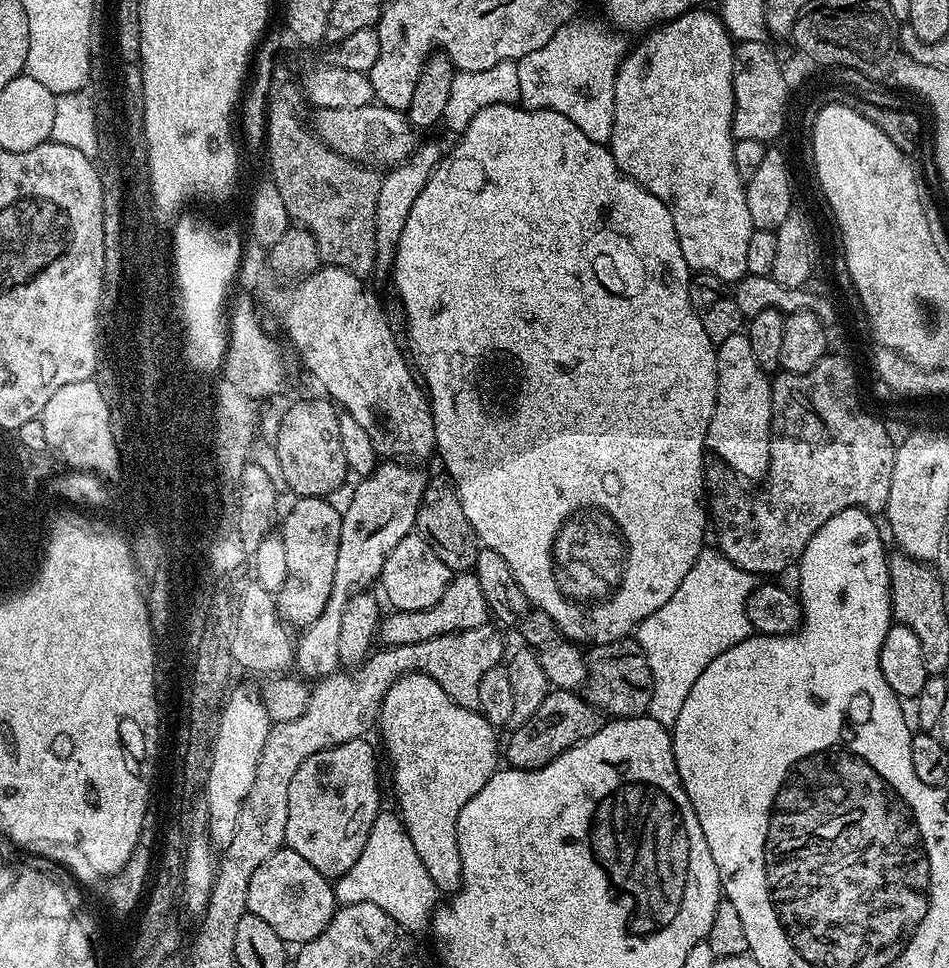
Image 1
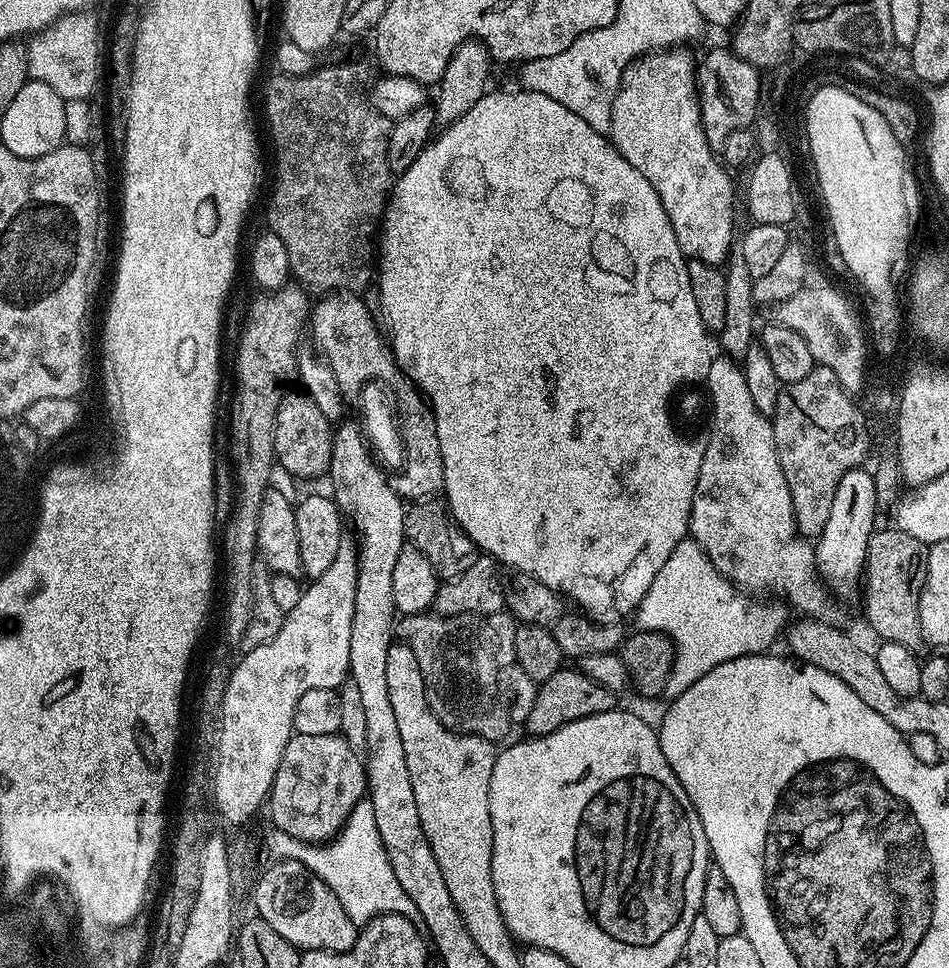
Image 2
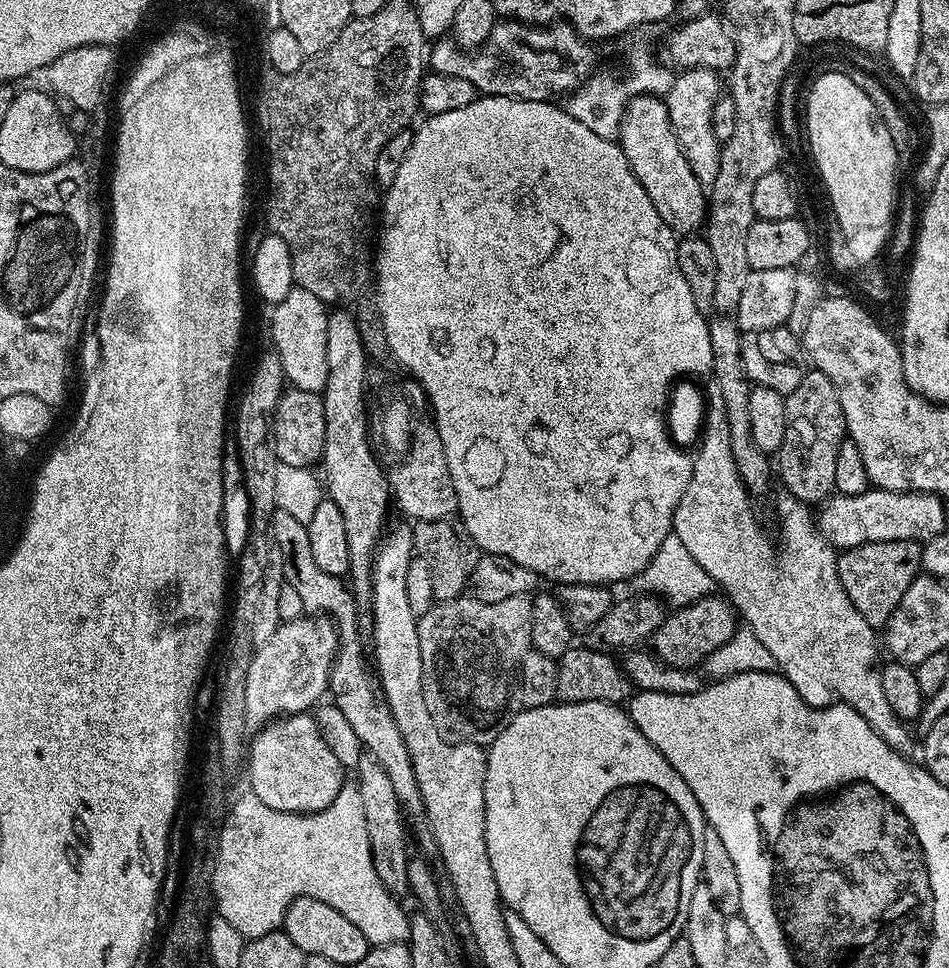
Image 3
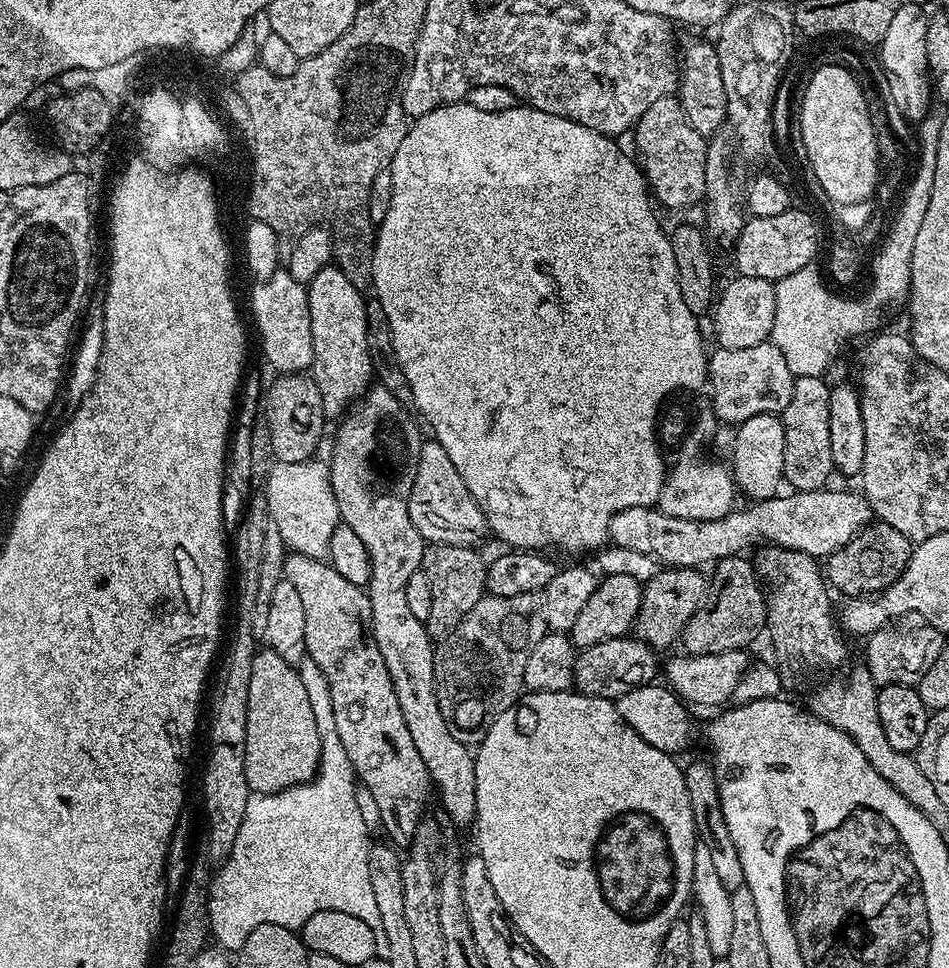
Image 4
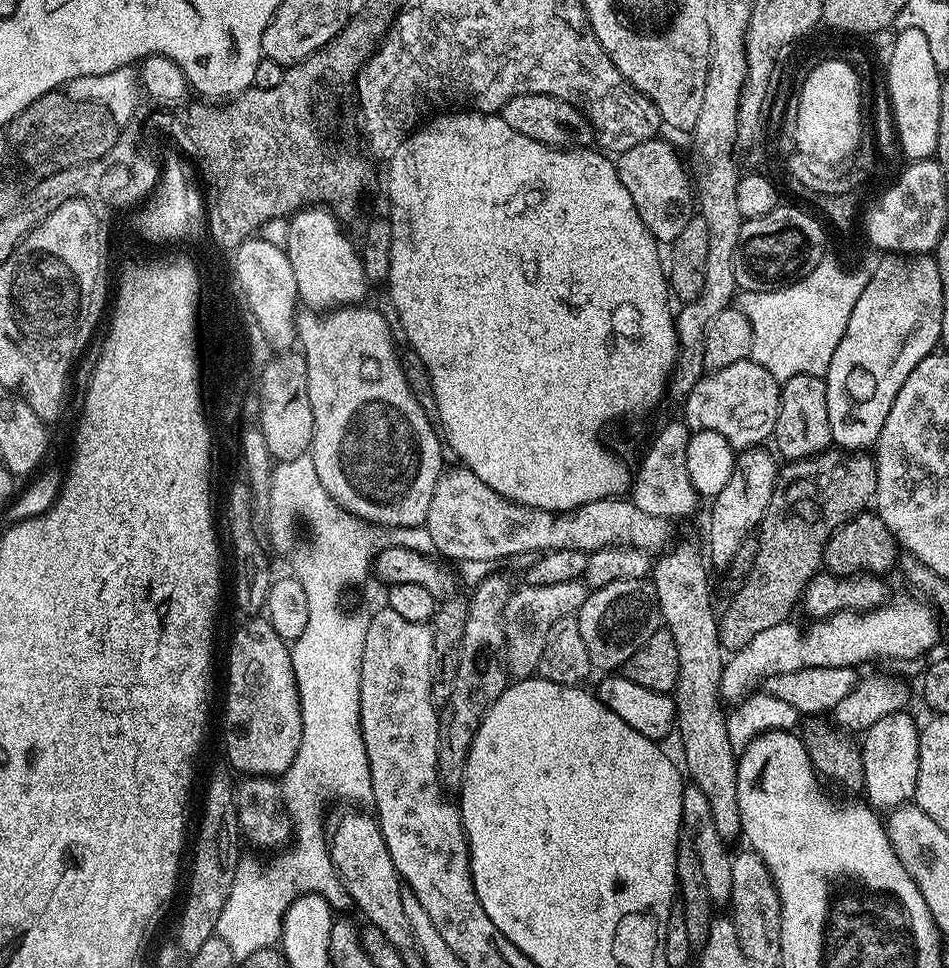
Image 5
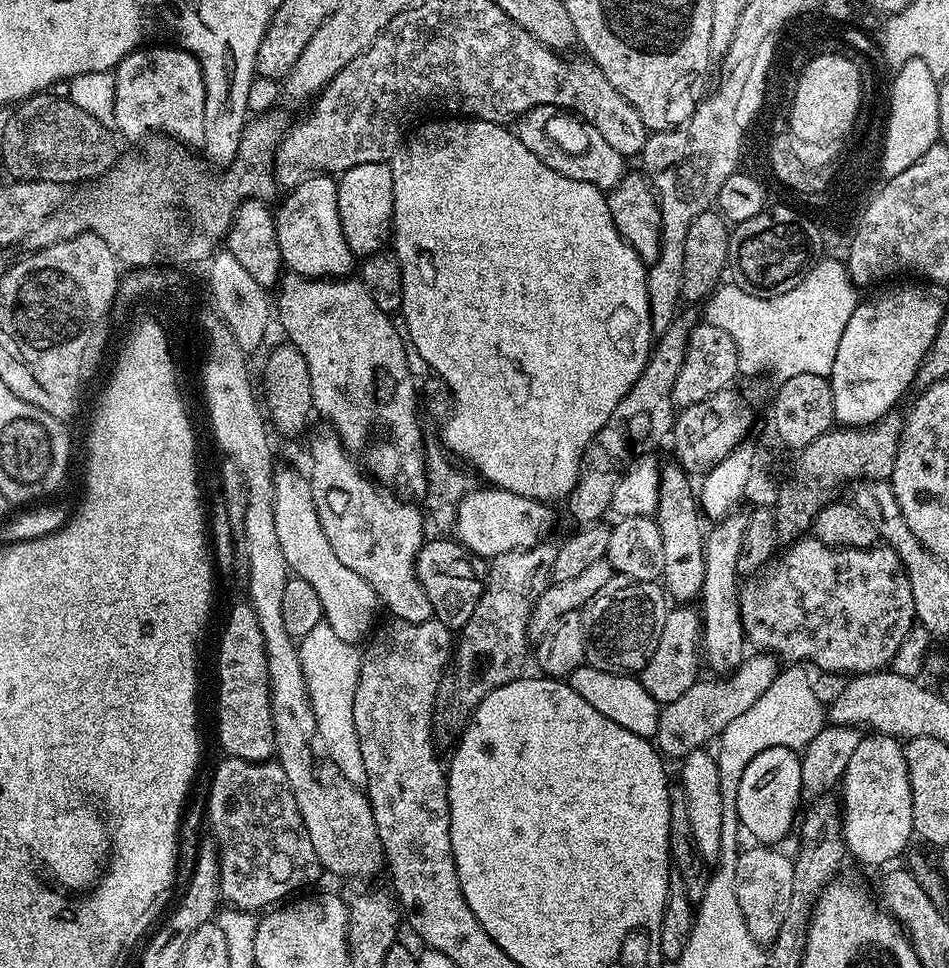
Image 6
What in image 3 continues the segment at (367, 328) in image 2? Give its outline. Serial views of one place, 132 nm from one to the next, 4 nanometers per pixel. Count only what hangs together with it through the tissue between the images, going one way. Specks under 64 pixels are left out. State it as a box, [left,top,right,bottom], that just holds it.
[390,419,457,521]

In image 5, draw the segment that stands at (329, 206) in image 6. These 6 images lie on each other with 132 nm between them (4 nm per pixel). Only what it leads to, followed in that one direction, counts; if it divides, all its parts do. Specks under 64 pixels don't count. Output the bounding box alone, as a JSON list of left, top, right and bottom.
[286,206,370,314]

